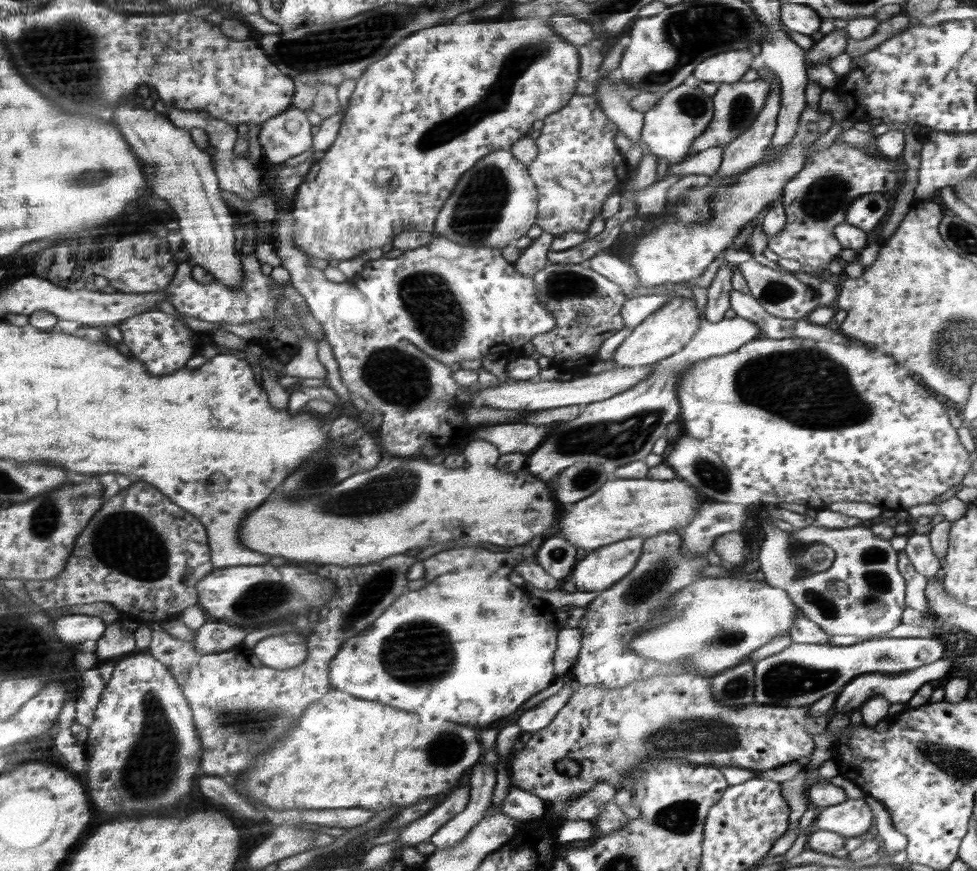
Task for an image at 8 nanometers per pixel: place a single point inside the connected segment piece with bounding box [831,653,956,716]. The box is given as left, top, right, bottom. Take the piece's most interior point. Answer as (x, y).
(897, 688)

